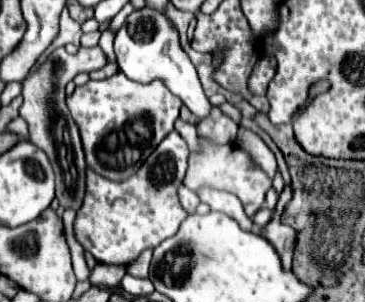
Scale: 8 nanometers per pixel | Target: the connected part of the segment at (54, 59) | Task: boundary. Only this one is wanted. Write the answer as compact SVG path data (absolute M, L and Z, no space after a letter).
M56 48L32 74L28 74L22 80L22 98L24 104L20 106L20 116L28 122L30 128L30 142L38 144L38 148L42 148L46 152L46 156L52 162L54 174L56 174L56 198L60 200L60 204L64 208L80 208L82 206L82 198L84 198L84 172L86 172L86 162L84 162L84 150L82 150L82 142L80 142L80 130L66 106L66 96L64 96L64 88L66 84L80 72L92 72L98 70L106 64L106 58L102 54L102 50L96 48L80 48L76 54L68 54L66 48Z

